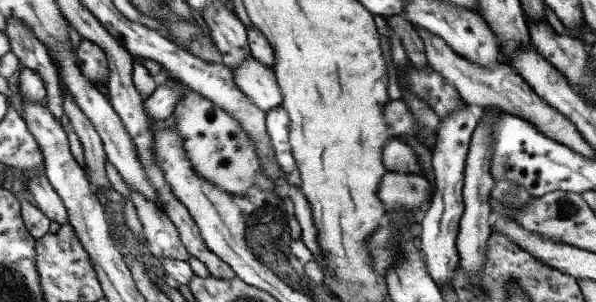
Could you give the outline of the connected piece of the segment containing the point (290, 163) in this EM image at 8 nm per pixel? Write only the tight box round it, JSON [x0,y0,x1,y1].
[264,107,300,186]

